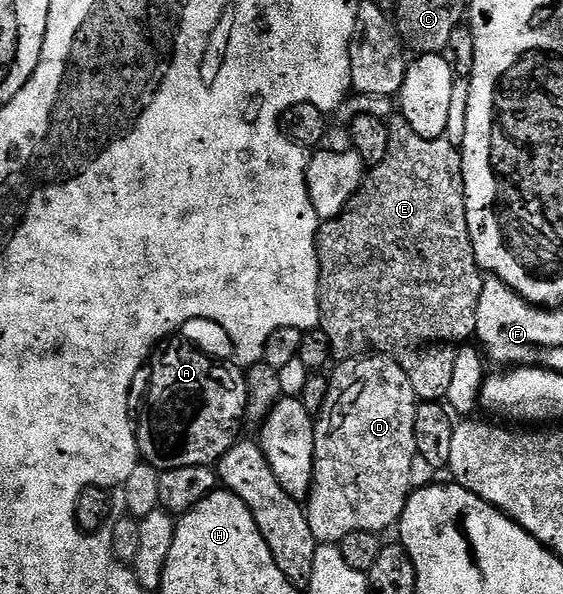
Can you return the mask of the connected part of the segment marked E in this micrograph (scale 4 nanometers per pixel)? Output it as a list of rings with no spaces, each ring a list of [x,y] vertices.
[[[402,115],[394,116],[387,124],[389,150],[383,161],[374,165],[364,175],[363,185],[359,187],[355,197],[347,203],[343,213],[332,220],[322,221],[319,225],[319,327],[325,334],[329,334],[331,354],[336,361],[362,358],[370,352],[387,356],[393,362],[397,362],[397,366],[401,366],[405,374],[409,374],[409,382],[413,382],[413,390],[420,401],[443,402],[446,401],[449,386],[453,382],[453,362],[457,362],[459,349],[470,341],[467,339],[475,336],[477,302],[481,302],[485,276],[475,262],[473,242],[469,238],[462,151],[445,138],[438,140],[421,138]]]

